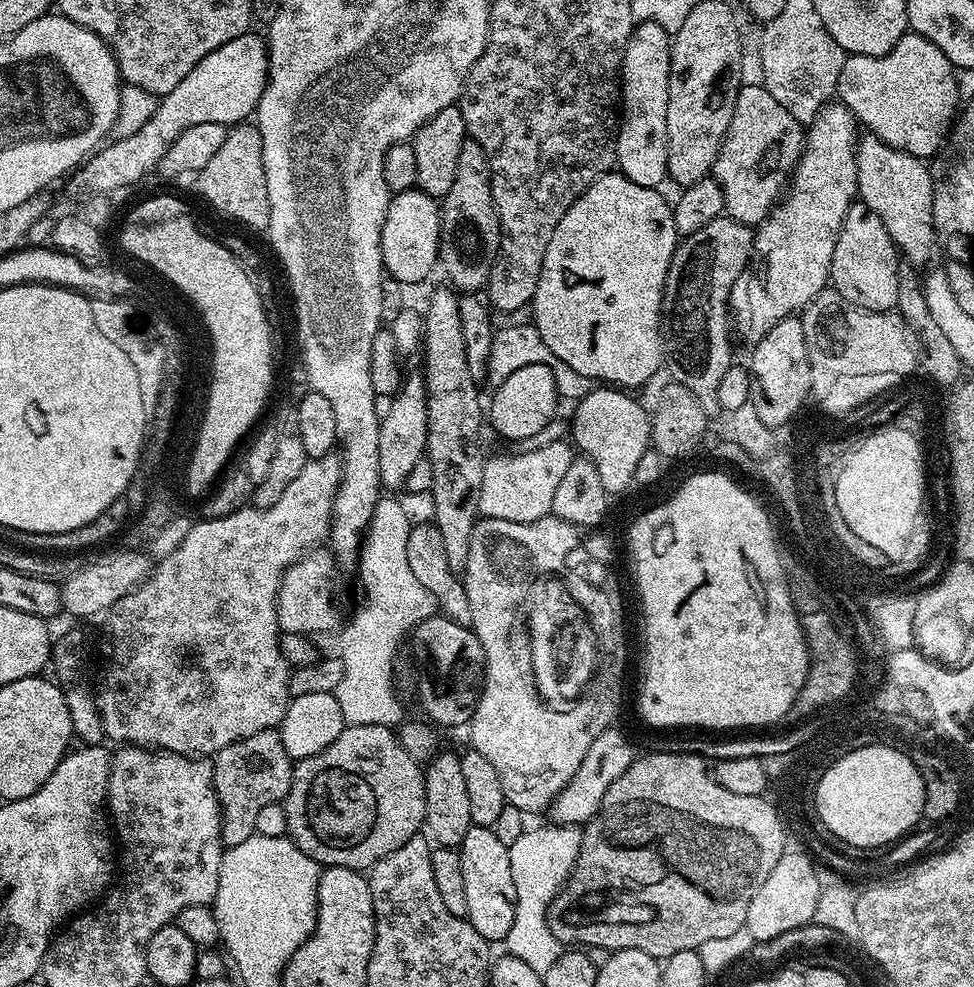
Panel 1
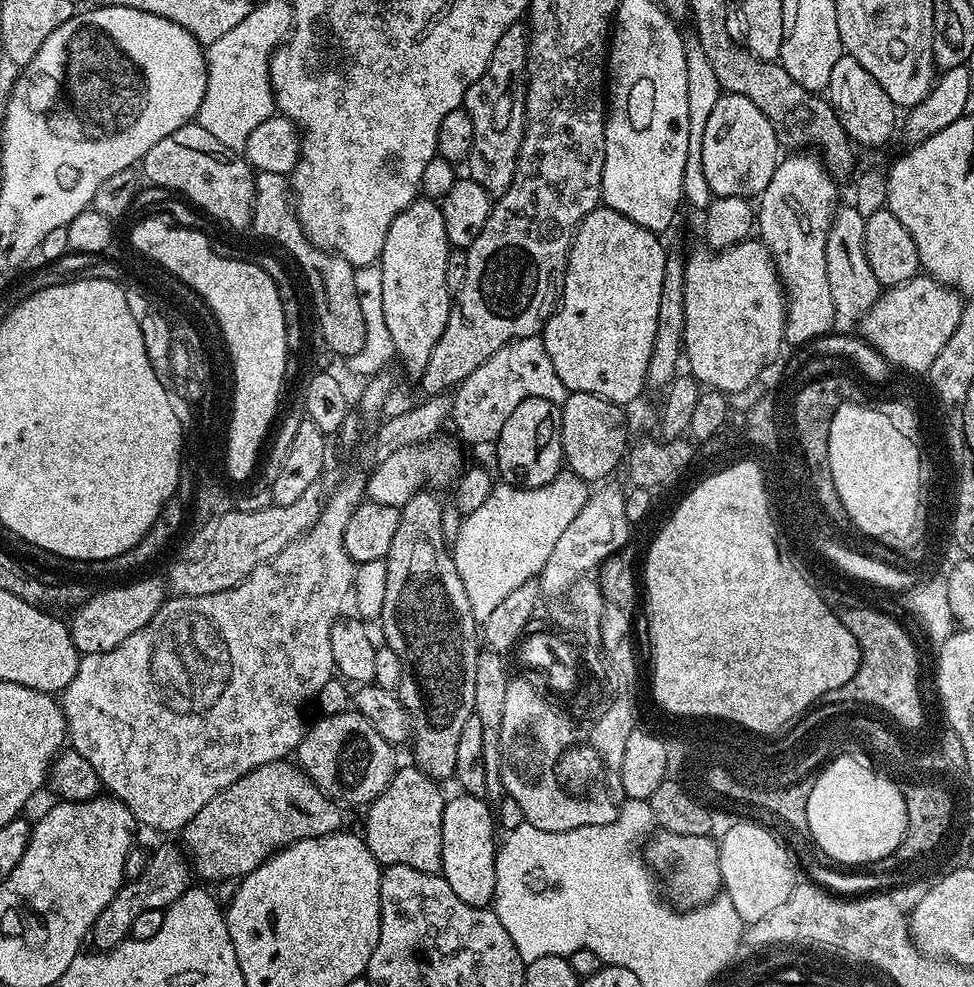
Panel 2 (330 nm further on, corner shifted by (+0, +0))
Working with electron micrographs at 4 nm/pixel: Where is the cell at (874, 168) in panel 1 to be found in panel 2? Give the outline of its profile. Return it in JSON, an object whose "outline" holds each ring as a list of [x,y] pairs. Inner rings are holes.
{"outline":[[[845,54],[838,58],[838,62],[834,62],[834,70],[830,74],[826,96],[832,109],[838,114],[848,139],[857,145],[865,144],[868,148],[876,148],[891,138],[895,128],[897,131],[898,109],[896,104],[890,102],[890,94],[886,94],[882,86],[878,86],[877,80],[863,68],[858,58]]]}

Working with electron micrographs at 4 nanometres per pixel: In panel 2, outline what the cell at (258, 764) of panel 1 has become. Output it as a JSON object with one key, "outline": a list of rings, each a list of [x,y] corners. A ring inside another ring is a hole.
{"outline":[[[164,844],[161,848],[154,849],[152,857],[148,860],[148,865],[133,880],[132,877],[125,879],[123,886],[118,890],[118,894],[114,894],[110,906],[106,906],[106,910],[102,910],[102,914],[98,914],[98,918],[92,923],[90,933],[90,944],[96,947],[93,949],[97,953],[109,952],[111,948],[116,948],[123,940],[129,939],[132,931],[132,920],[138,918],[138,914],[143,914],[145,910],[163,910],[168,908],[193,883],[194,873],[190,867],[190,861],[177,845],[176,848],[172,844]]]}

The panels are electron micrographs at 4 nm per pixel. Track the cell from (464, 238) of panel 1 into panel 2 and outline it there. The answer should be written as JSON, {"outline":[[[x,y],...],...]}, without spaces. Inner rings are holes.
{"outline":[[[523,23],[509,26],[506,34],[498,38],[498,46],[494,46],[494,54],[490,54],[490,62],[482,78],[478,78],[478,82],[474,82],[464,95],[462,107],[470,114],[470,122],[474,122],[474,146],[466,161],[467,175],[493,198],[504,196],[506,190],[510,190],[524,137],[529,35],[529,29]]]}

